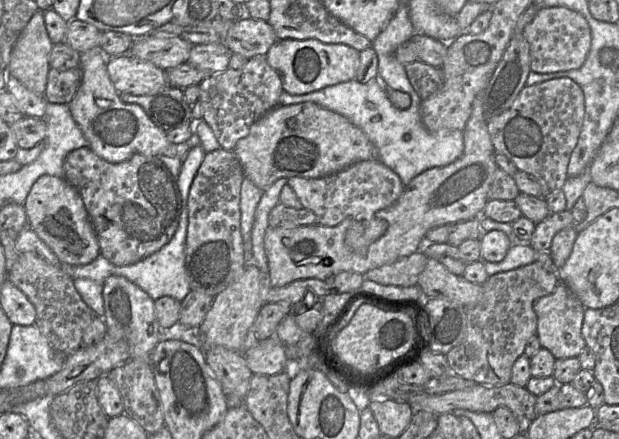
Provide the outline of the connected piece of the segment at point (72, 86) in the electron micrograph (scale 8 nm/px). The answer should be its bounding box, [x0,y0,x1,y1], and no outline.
[44,67,81,104]

